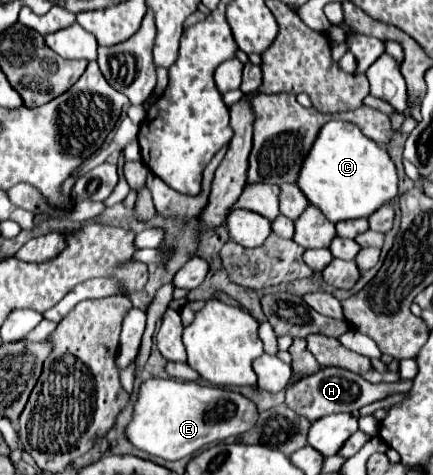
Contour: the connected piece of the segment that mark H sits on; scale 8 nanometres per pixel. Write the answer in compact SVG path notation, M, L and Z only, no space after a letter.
M327 367L327 369L319 369L315 375L303 377L303 381L297 381L295 385L287 387L285 393L285 403L289 409L293 409L295 413L299 413L301 417L307 417L309 421L317 421L319 417L331 415L331 413L355 413L361 407L375 403L387 395L393 393L405 393L409 391L411 381L399 381L399 383L369 383L365 381L361 375L347 371L347 369L337 369L337 367Z

